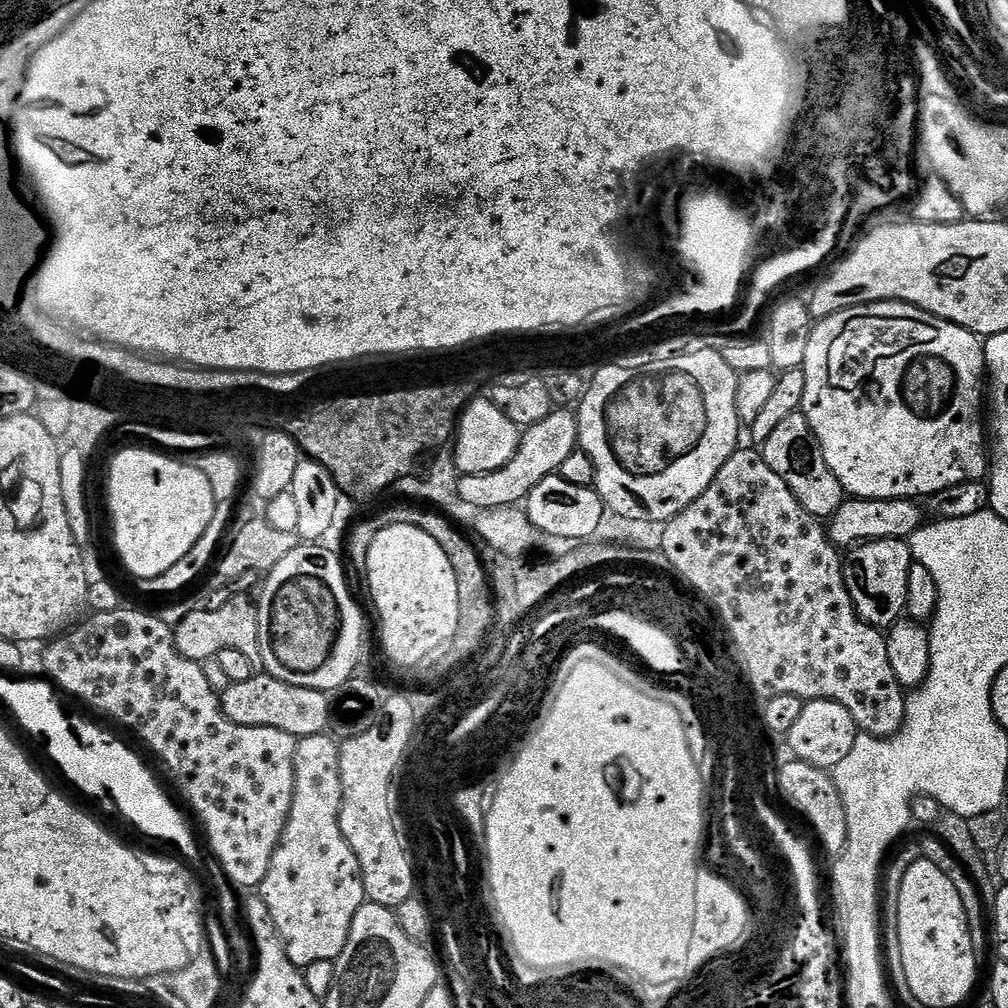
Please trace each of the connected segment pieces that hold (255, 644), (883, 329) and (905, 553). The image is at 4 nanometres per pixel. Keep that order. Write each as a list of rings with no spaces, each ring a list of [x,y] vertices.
[[[244,596],[218,604],[186,614],[186,618],[182,618],[180,623],[175,625],[176,649],[186,658],[197,662],[215,661],[217,654],[222,650],[238,650],[246,654],[246,658],[250,658],[252,665],[259,665],[260,643],[256,604]]]
[[[884,300],[874,301],[870,304],[860,304],[855,308],[843,309],[833,316],[821,319],[813,327],[812,333],[810,334],[810,343],[806,346],[806,358],[804,359],[803,370],[806,374],[806,394],[804,395],[803,414],[810,422],[814,434],[822,446],[822,454],[826,458],[826,466],[830,466],[830,470],[834,470],[838,482],[844,487],[845,493],[849,497],[857,500],[910,500],[913,498],[927,498],[936,492],[946,490],[950,486],[958,486],[962,482],[970,482],[971,480],[984,480],[989,475],[990,448],[986,443],[986,369],[984,366],[984,345],[981,337],[976,336],[970,330],[966,330],[949,320],[931,316],[922,309],[916,308],[912,304],[904,303],[901,300]]]
[[[870,540],[867,544],[855,545],[847,553],[844,560],[846,590],[866,623],[887,630],[905,615],[913,563],[912,552],[902,540]]]

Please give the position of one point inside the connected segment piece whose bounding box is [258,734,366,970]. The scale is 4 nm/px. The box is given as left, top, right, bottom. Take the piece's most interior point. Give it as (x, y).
(314, 887)

